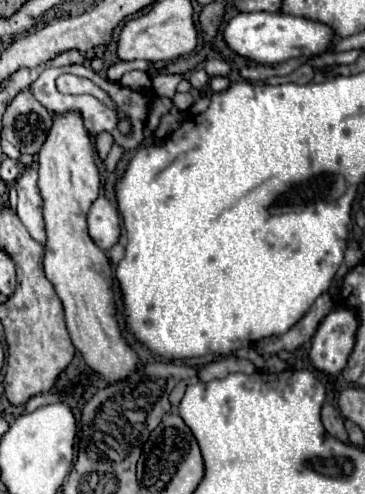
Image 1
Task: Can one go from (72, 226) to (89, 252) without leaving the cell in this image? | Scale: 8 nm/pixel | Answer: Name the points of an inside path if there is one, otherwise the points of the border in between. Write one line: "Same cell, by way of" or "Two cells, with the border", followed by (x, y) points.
Same cell, by way of (78, 240)

